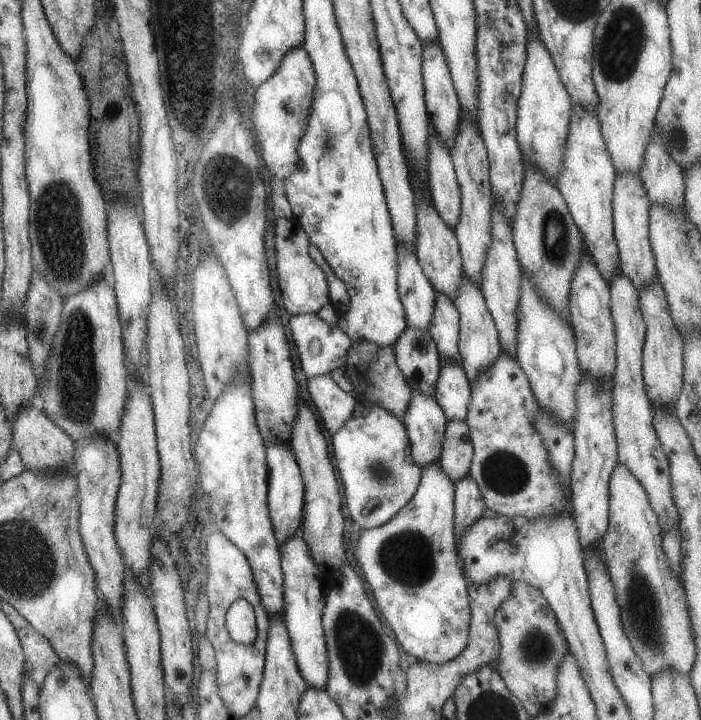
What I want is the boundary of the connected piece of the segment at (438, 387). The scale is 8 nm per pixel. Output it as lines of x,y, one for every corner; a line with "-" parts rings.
440,358
439,376
435,382
435,400
448,420
463,420
471,398
470,384
461,364

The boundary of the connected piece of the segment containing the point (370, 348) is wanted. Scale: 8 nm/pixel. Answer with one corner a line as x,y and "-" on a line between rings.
366,340
351,343
345,356
344,371
358,400
380,406
403,422
412,390
395,362
391,346
379,346

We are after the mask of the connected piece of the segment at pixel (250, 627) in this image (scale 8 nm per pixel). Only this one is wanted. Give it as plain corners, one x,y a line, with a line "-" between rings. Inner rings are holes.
237,599
225,612
225,628
233,642
249,644
256,636
253,607
243,599

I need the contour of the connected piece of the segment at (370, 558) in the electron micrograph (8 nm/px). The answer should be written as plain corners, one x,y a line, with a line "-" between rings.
439,461
431,462
429,466
423,466
417,490
413,494
413,498
409,500
401,510
394,513
393,518
389,522
385,522
383,526
378,526
372,529
363,529
359,532
357,538
357,548
353,548
353,556
355,562
359,564
365,582
371,587
371,594
375,599
375,606
381,612
381,616
385,618
389,628
393,631
395,640
398,646
407,654
409,659
417,661
427,661
433,664
445,664
451,662
456,656
461,654
463,648
468,641
468,630
470,625
470,608
469,599
467,596
467,586
469,585
461,575
460,559
455,552
455,535
453,534
453,499
454,499
454,484
450,481
439,466

